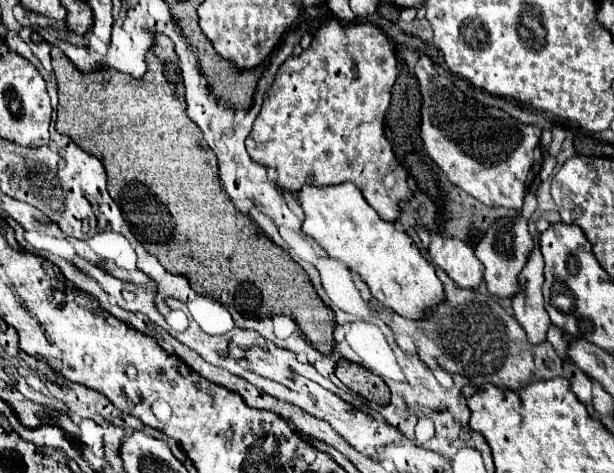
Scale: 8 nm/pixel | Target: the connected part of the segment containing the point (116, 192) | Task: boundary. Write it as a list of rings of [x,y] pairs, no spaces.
[[[161,32],[155,34],[155,44],[151,46],[151,52],[147,52],[147,76],[143,76],[143,80],[123,76],[123,72],[115,72],[115,68],[107,66],[91,70],[89,74],[77,72],[75,64],[71,64],[57,46],[51,46],[51,58],[59,86],[55,128],[57,132],[71,136],[83,150],[103,162],[107,170],[107,190],[123,214],[129,214],[129,228],[145,250],[153,254],[167,272],[185,276],[197,294],[213,298],[225,308],[233,308],[251,318],[255,318],[257,312],[259,316],[291,316],[303,336],[319,352],[329,354],[333,348],[335,318],[313,292],[309,276],[221,192],[217,158],[205,144],[199,126],[187,116],[183,78],[179,76],[179,56],[175,56],[173,42]]]

